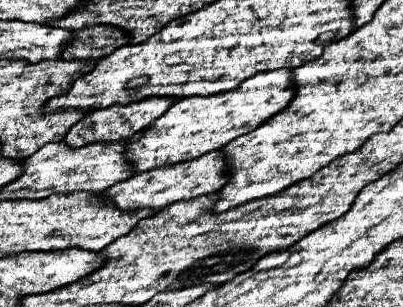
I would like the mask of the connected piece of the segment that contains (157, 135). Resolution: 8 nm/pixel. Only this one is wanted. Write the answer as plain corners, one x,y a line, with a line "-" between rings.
280,68
256,74
230,92
220,92
206,98
192,96
176,100
166,114
152,122
152,126
136,134
136,138
130,138
128,160
132,162
136,174
140,174
166,164
194,160
212,150
222,150
234,138
256,130
264,120
284,110
284,106
294,98
294,92
292,70

